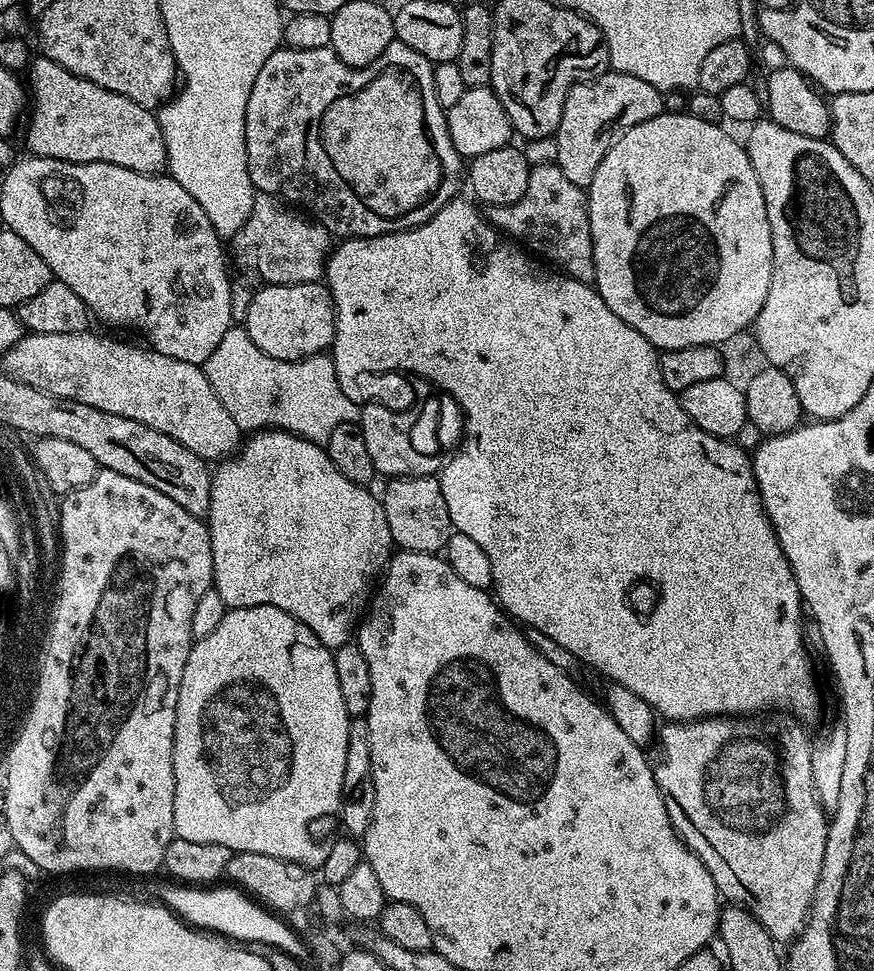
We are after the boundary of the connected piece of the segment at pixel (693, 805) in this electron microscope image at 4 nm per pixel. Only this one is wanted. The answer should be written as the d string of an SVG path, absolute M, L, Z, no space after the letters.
M753 714L751 716L707 716L705 720L689 720L687 722L668 722L659 729L660 761L655 761L654 771L656 785L664 799L666 814L670 814L670 822L674 830L684 839L684 844L710 870L710 878L714 878L716 891L725 901L744 908L777 942L791 942L804 931L808 923L808 914L812 911L812 895L816 892L818 878L822 874L822 866L826 858L826 840L828 838L829 817L816 797L816 783L812 773L813 741L808 741L804 727L797 719L788 714Z

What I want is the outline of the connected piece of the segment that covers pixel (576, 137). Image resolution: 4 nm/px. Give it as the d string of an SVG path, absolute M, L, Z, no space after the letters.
M606 71L592 80L575 84L566 94L566 102L562 106L562 122L558 122L555 140L558 142L558 154L555 163L566 174L566 179L574 182L574 186L588 189L594 182L594 170L602 162L602 158L610 150L610 146L620 133L646 122L650 118L661 115L664 109L664 96L650 82L642 82L642 78L634 78L634 74Z

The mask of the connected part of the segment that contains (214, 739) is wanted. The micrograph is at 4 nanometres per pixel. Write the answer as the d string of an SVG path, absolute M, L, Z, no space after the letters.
M250 606L249 608L234 608L229 610L218 622L218 627L206 638L195 641L186 658L186 670L182 670L182 686L178 690L178 710L176 711L176 725L174 726L174 826L176 836L186 842L214 842L218 846L226 846L231 852L249 852L250 854L270 854L274 858L286 859L292 863L304 865L309 870L319 869L322 862L326 862L328 844L315 844L312 836L308 833L308 827L315 820L320 820L323 816L335 817L340 810L340 799L342 798L342 774L346 774L346 746L348 745L348 725L350 717L346 706L342 702L342 693L338 686L338 674L334 671L333 649L326 647L323 642L312 633L309 628L302 626L286 610L278 610L278 606Z

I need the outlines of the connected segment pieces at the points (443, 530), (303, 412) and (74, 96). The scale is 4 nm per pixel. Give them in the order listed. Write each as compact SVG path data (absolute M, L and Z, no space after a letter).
M397 476L385 484L388 485L384 488L382 503L393 545L406 552L443 553L454 529L439 479L436 476Z
M233 326L222 334L222 342L202 365L218 402L226 406L230 418L238 422L241 433L257 430L292 432L302 439L323 445L337 426L354 424L360 419L361 405L344 393L345 385L336 373L331 355L308 356L305 360L270 358L250 338L242 326Z
M43 54L37 55L28 65L26 88L30 93L30 111L26 116L28 129L24 132L24 140L28 143L27 151L31 155L58 158L62 162L75 164L110 162L114 166L126 166L126 170L147 176L165 171L168 162L166 142L157 113L153 109L144 108L128 96L114 94L114 90L106 90L86 78L76 76Z

